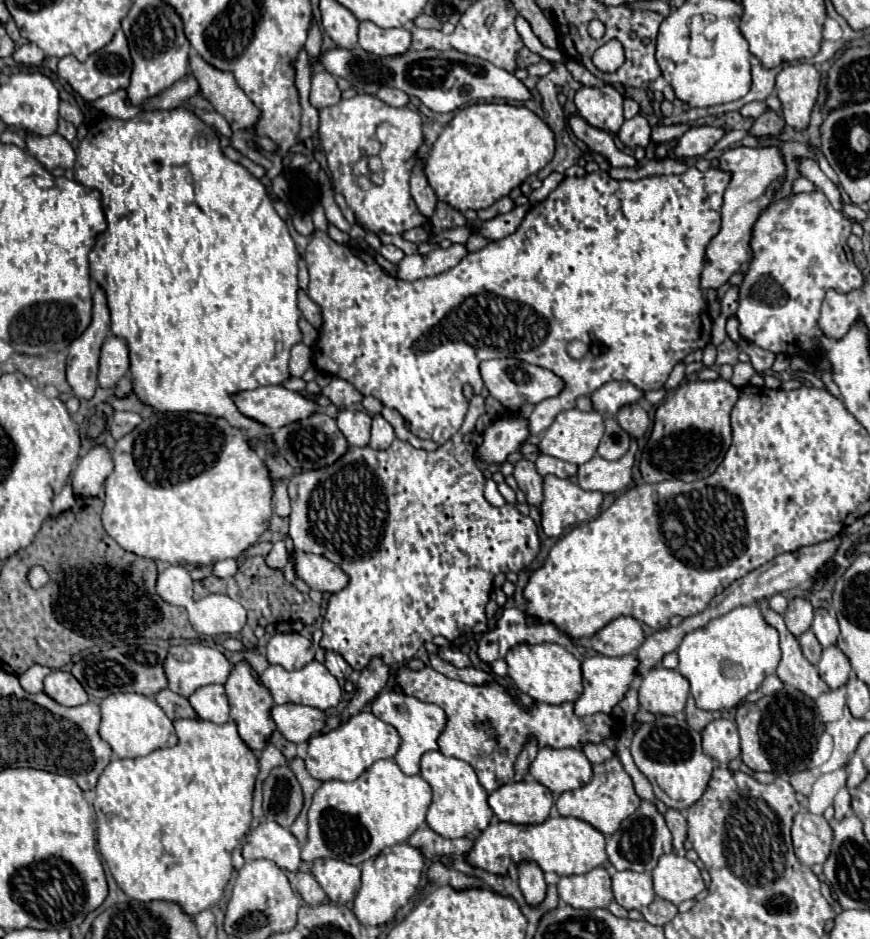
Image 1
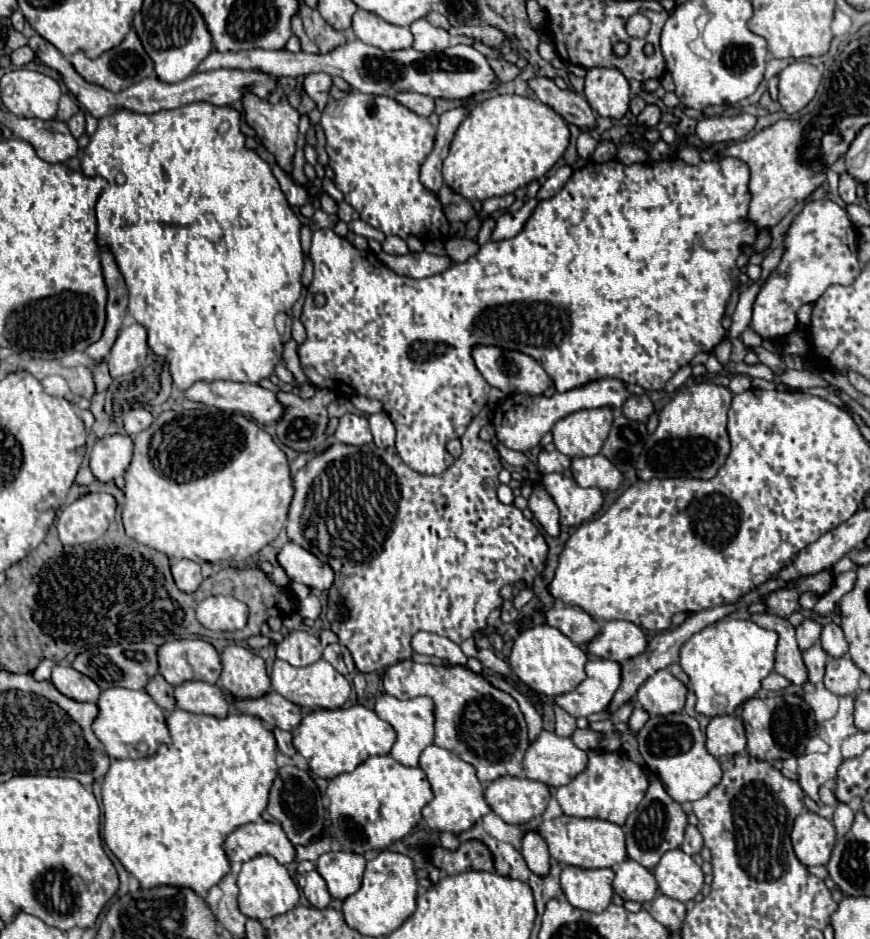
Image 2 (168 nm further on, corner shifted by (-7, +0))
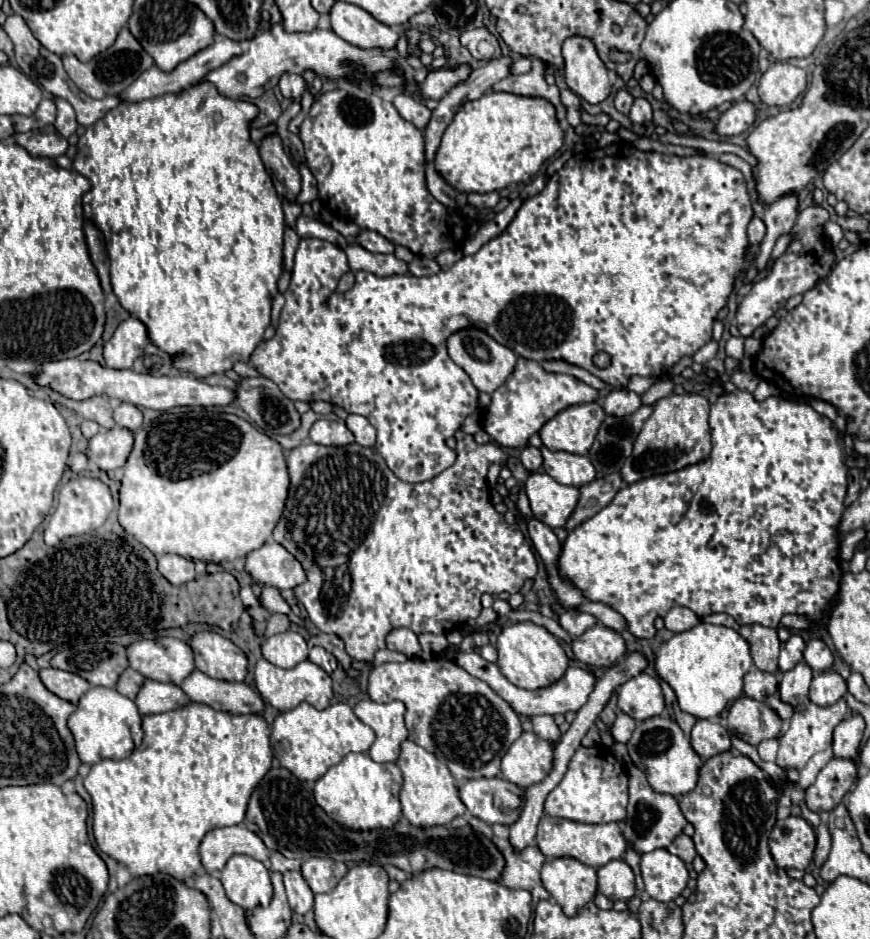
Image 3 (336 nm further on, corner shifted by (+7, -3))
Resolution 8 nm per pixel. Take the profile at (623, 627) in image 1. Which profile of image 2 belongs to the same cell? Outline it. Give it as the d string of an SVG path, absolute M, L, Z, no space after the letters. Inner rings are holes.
M615 619L607 621L601 627L601 633L589 643L589 653L621 663L643 653L645 647L647 647L647 637L639 625Z

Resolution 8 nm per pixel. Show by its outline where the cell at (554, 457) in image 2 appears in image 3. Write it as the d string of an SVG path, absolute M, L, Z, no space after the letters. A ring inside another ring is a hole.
M525 446L525 448L521 450L521 462L523 462L523 466L525 466L529 472L537 472L537 470L541 468L541 464L543 464L543 456L541 456L539 448L535 448L535 446Z

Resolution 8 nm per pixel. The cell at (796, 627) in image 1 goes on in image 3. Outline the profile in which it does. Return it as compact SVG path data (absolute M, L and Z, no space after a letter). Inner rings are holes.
M793 634L793 636L781 646L779 672L789 672L789 670L793 670L793 668L803 660L803 648L805 648L803 638Z

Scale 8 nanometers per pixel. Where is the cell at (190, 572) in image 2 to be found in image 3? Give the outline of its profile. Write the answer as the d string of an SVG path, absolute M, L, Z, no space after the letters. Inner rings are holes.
M165 554L159 558L159 572L171 582L171 584L185 584L185 582L191 582L197 572L193 568L193 562L183 558L183 556L177 556L177 554Z

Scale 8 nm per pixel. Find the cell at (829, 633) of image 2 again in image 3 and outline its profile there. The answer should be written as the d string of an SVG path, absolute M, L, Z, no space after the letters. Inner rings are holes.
M811 640L803 652L805 664L815 672L825 672L833 666L833 654L821 640Z

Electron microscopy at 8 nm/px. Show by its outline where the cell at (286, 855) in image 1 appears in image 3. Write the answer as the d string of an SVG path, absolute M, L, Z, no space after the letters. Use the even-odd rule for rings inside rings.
M243 824L213 828L199 844L199 858L205 872L223 870L225 862L235 854L261 856L263 862L269 858L269 850L265 848L263 840Z

